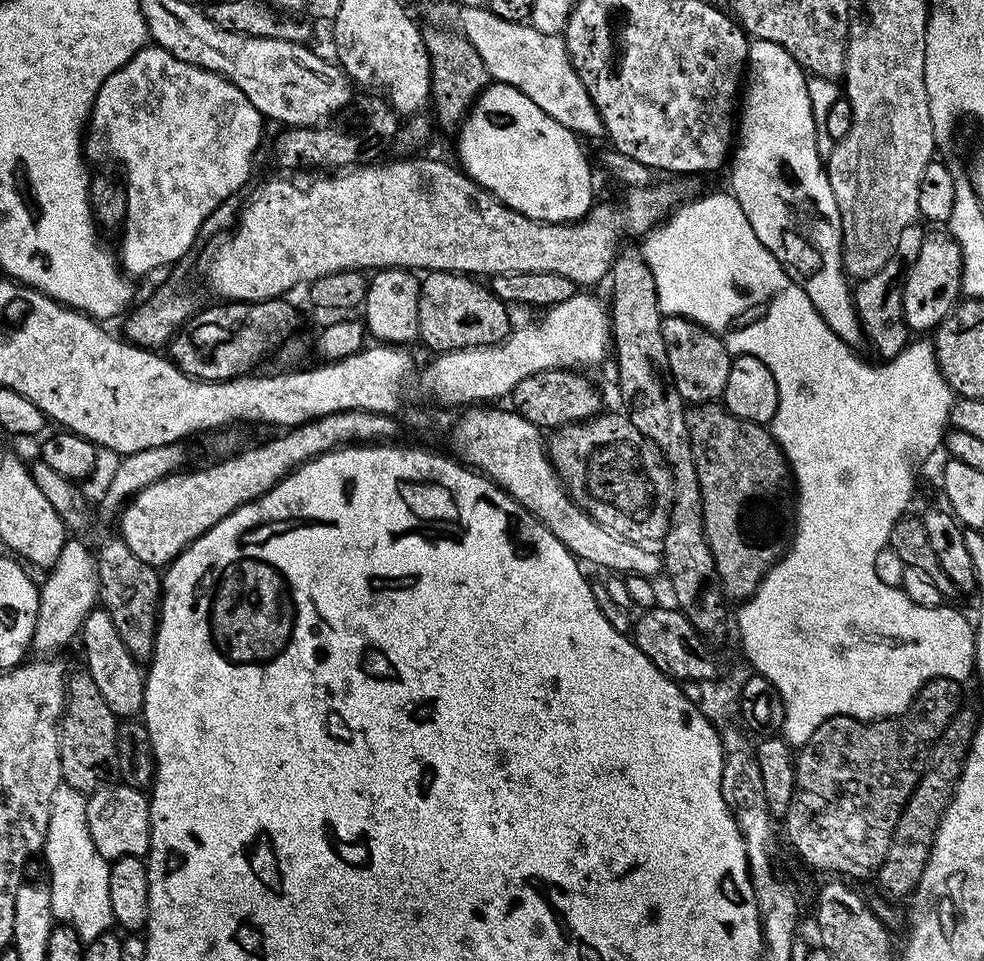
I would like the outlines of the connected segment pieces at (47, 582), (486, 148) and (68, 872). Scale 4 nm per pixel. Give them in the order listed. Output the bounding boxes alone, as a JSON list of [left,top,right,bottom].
[[32,538,100,654],[458,83,594,224],[42,782,113,942]]

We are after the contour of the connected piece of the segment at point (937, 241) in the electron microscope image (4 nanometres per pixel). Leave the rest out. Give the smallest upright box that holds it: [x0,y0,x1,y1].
[902,231,962,334]

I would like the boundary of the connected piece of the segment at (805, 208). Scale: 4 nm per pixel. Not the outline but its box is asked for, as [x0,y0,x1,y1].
[730,40,865,346]

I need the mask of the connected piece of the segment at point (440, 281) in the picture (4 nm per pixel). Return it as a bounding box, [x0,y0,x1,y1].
[418,272,514,353]

